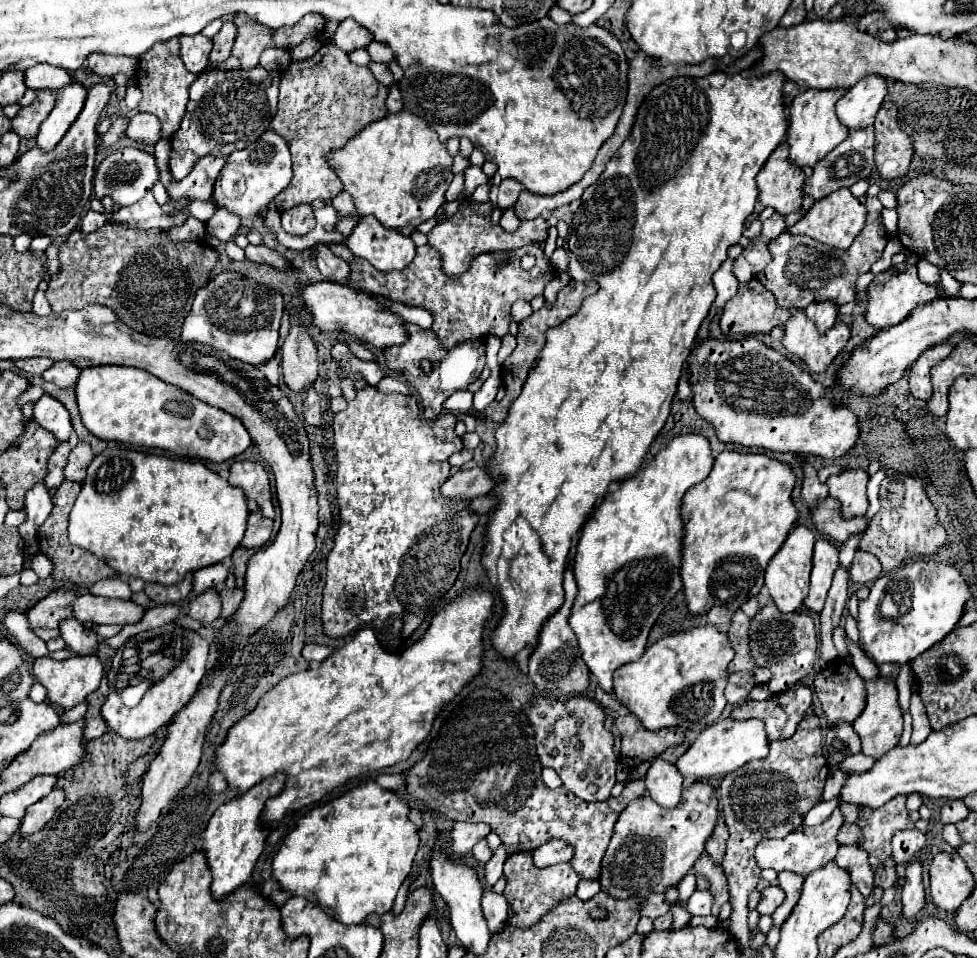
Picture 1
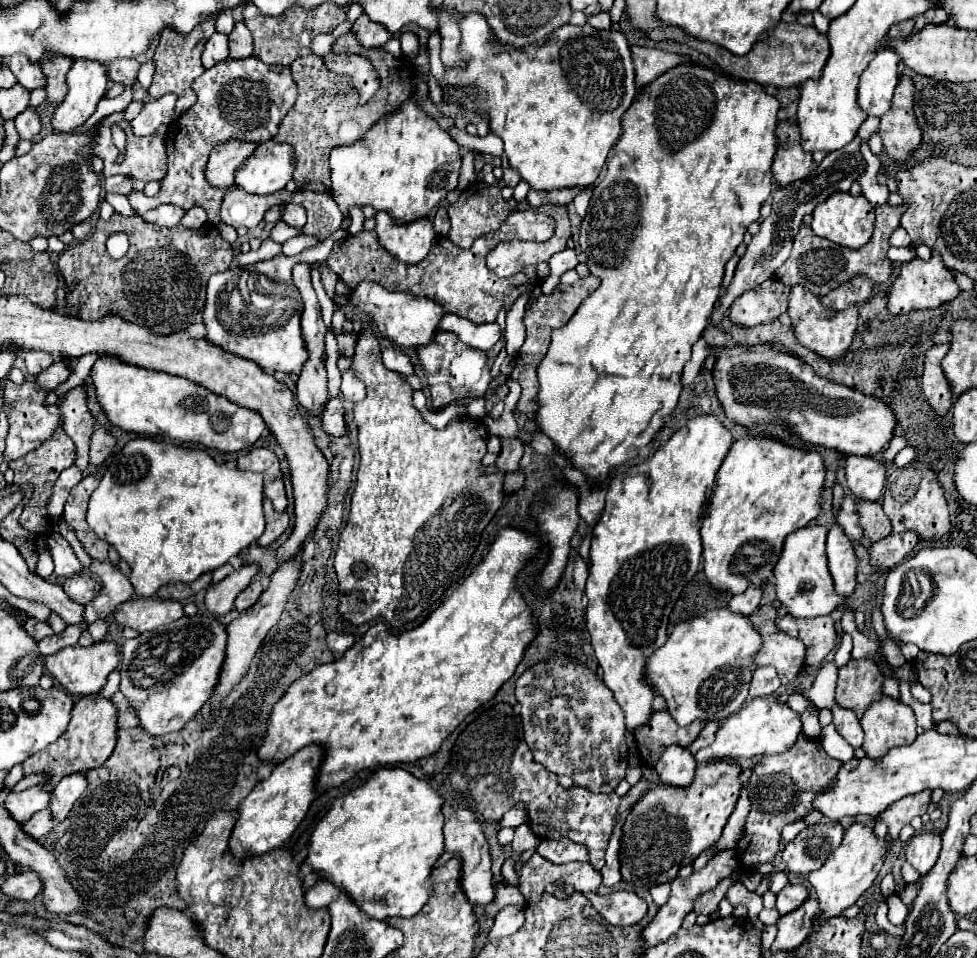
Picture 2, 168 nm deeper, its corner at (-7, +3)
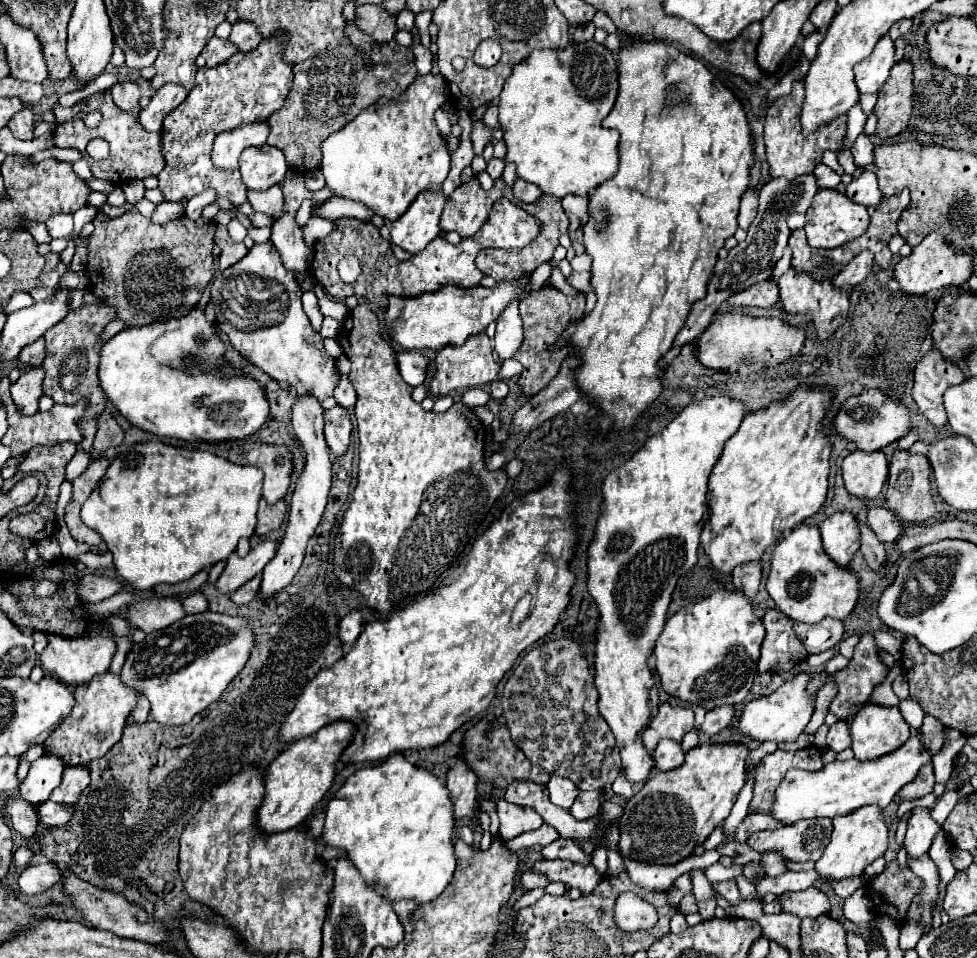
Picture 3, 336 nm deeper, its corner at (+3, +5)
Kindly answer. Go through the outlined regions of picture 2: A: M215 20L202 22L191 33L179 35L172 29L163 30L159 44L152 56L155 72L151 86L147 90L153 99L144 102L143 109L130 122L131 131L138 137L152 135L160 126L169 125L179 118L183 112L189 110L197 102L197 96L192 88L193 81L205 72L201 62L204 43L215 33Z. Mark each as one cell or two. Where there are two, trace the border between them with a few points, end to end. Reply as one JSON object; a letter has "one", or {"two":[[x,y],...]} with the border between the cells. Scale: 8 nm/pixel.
{"A":{"two":[[153,99],[166,93],[172,94],[175,97],[173,106],[174,118]]}}

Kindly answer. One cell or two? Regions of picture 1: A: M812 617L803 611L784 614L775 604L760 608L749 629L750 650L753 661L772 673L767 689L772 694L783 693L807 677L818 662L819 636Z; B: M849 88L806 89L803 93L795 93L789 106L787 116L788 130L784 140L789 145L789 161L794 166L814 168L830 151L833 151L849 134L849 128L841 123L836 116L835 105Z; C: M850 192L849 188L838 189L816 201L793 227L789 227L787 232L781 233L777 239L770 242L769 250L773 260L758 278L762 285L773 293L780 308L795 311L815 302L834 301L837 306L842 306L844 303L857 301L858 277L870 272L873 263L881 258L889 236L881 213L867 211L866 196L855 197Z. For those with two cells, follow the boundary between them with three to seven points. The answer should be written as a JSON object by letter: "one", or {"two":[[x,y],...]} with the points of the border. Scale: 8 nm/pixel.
{"A":"one","B":"one","C":{"two":[[869,212],[860,232],[845,249],[829,246],[805,234],[787,231]]}}

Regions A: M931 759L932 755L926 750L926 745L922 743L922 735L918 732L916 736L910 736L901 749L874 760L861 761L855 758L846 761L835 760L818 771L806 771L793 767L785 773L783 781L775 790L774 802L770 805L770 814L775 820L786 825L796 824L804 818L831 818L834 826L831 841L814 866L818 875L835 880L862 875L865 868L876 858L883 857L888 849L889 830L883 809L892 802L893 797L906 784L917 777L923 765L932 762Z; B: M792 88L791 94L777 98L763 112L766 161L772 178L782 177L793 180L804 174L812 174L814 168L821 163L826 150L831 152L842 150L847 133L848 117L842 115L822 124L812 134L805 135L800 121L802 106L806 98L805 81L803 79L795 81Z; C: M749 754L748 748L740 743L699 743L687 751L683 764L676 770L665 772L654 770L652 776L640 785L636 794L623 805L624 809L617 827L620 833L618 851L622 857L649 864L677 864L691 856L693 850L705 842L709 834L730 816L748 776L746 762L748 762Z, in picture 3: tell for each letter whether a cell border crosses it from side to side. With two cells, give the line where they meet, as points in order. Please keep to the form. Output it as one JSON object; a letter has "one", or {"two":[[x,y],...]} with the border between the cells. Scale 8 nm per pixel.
{"A":{"two":[[883,808],[878,804],[862,805],[848,813],[836,815],[832,819]]},"B":"one","C":"one"}

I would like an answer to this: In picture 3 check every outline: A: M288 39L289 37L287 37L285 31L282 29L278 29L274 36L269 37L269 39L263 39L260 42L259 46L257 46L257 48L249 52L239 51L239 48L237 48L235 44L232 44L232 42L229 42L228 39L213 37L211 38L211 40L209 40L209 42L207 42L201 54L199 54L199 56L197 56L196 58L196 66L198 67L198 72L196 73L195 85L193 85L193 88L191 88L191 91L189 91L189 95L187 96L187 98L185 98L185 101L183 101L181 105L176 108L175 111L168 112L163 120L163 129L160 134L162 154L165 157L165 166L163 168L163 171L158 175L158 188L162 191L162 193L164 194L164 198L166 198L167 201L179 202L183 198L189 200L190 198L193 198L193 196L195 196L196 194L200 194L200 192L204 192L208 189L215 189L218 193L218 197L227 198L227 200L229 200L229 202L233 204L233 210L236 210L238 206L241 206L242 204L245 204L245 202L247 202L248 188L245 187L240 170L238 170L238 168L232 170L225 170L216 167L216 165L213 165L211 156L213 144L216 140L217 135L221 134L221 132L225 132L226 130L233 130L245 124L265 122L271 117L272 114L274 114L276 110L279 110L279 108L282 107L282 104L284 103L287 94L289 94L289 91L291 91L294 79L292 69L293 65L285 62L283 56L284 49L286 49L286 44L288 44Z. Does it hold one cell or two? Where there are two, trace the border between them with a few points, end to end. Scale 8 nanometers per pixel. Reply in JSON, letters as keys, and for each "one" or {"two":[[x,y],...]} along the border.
{"A":{"two":[[240,51],[233,53],[223,63],[198,68]]}}

